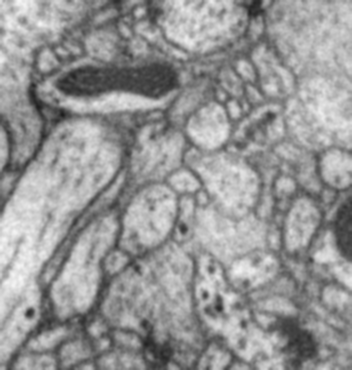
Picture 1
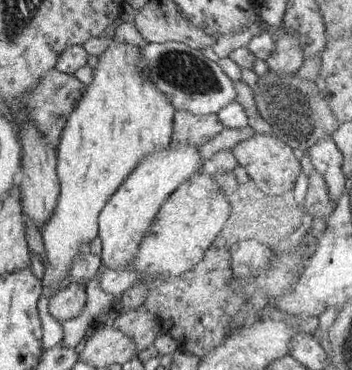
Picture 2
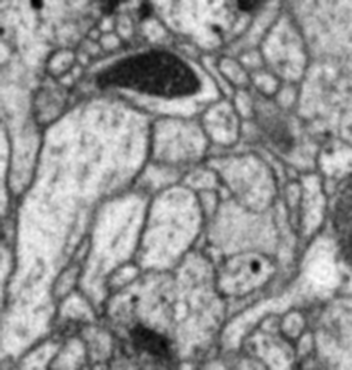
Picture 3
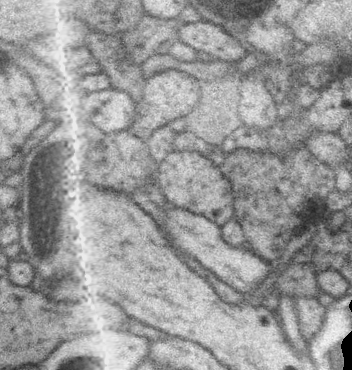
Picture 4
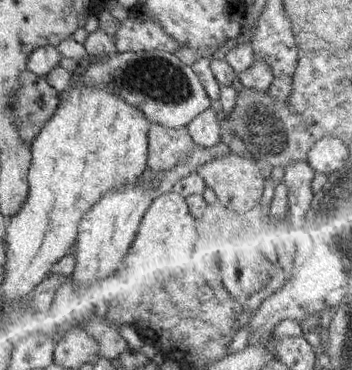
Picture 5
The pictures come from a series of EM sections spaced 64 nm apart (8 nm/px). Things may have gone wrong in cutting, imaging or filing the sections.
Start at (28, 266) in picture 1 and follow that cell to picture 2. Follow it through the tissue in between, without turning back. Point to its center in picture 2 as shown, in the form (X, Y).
(122, 119)

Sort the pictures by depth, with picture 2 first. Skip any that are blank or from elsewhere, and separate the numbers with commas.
2, 5, 3, 4, 1

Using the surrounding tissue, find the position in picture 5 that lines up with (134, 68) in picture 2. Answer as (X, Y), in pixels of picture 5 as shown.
(110, 76)

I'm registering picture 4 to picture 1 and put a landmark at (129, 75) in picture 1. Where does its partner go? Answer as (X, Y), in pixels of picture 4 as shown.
(40, 203)

